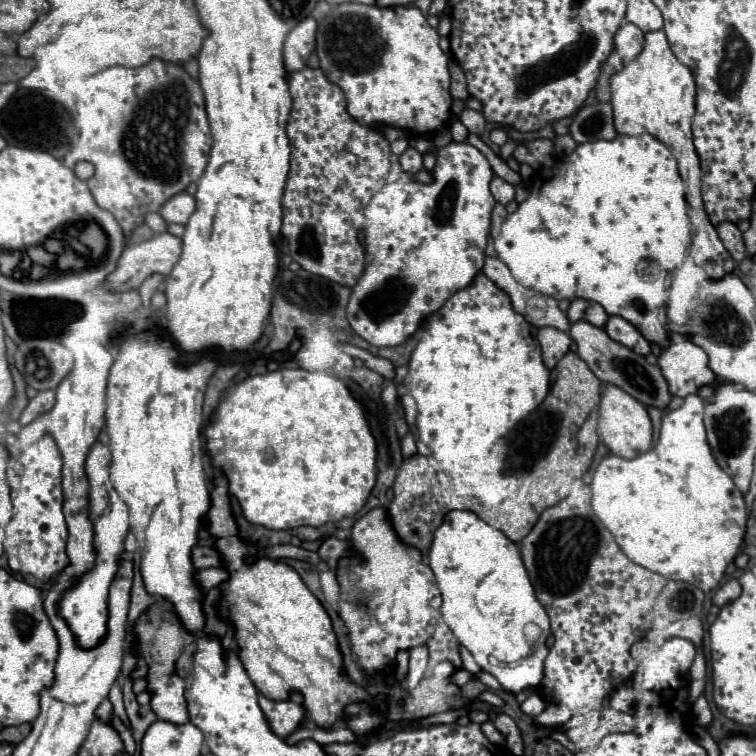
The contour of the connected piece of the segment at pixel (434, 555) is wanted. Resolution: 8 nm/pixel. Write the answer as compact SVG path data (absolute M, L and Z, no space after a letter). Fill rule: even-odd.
M451 510L435 530L427 562L443 596L441 614L459 644L465 646L475 662L493 674L505 690L521 692L529 686L537 688L543 678L543 660L549 652L545 646L549 616L535 596L517 544L475 512ZM527 624L541 628L541 636L535 644L523 634Z

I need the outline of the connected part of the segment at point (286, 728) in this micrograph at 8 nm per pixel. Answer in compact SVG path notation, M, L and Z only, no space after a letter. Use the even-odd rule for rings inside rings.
M259 694L259 706L261 706L271 730L281 738L295 732L305 714L299 694L293 694L285 702L273 702L273 700L267 700L263 694Z

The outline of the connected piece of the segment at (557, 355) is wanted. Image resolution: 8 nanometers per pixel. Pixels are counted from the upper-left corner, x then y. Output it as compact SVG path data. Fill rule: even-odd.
M541 328L537 334L537 340L543 350L543 362L549 370L555 368L555 364L569 352L571 338L567 332L557 332L555 328Z

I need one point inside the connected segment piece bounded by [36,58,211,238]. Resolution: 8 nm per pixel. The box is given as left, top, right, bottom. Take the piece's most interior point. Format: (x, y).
(144, 129)

